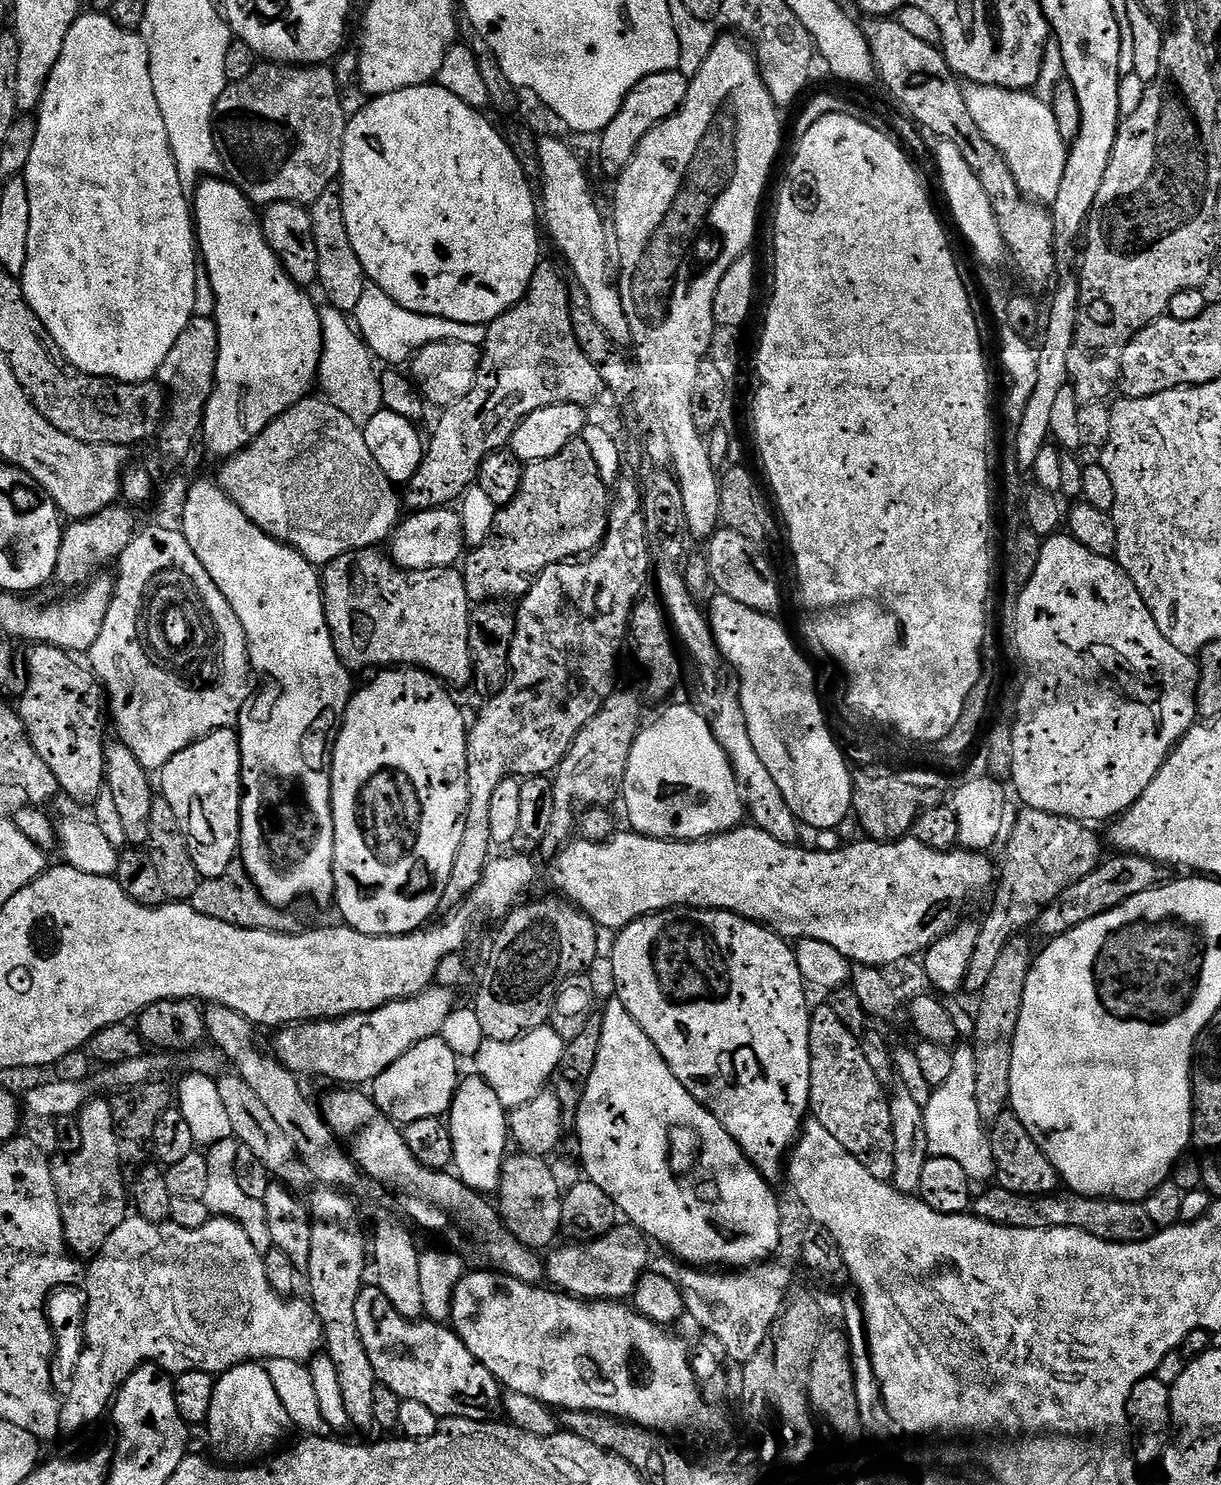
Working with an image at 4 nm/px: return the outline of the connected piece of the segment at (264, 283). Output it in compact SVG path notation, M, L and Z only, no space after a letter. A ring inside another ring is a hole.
M205 178L196 185L194 189L194 199L190 207L194 213L194 231L198 245L198 256L202 261L202 271L210 278L210 286L214 286L214 302L216 303L216 329L218 330L218 366L216 367L216 385L210 394L210 402L204 411L204 426L202 429L202 444L205 444L214 455L219 458L236 456L243 448L250 446L274 418L278 418L290 406L294 406L299 400L305 399L308 392L317 383L320 374L320 359L324 353L324 327L320 321L320 308L310 297L307 296L305 289L295 282L286 274L286 270L280 264L279 258L270 250L270 246L264 237L264 225L257 209L248 201L246 194L238 190L232 181L227 178Z

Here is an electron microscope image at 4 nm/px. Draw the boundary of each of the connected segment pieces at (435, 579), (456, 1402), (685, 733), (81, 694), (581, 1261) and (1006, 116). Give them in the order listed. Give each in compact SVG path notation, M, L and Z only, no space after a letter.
M362 548L359 552L347 552L337 560L323 565L326 622L332 631L338 658L356 674L363 668L387 670L407 666L422 668L448 686L471 685L474 680L474 665L468 635L472 614L463 575L455 567L409 572L406 568L397 568L385 553L384 556L376 548Z
M365 1286L358 1294L358 1306L354 1306L354 1314L358 1318L358 1338L362 1338L362 1346L366 1346L366 1354L370 1358L370 1366L374 1366L377 1381L394 1390L401 1401L422 1402L422 1406L426 1406L426 1410L430 1410L437 1418L488 1422L495 1417L492 1416L495 1412L501 1411L500 1381L474 1358L474 1354L470 1354L470 1350L466 1350L451 1327L427 1318L402 1318L402 1314L390 1306L390 1298L386 1298L386 1294L382 1294L382 1290L375 1286Z
M669 703L664 713L653 722L652 725L641 727L640 733L636 736L634 746L630 750L630 762L626 766L624 775L624 787L622 789L622 801L624 808L628 811L628 820L631 831L639 832L641 836L652 836L656 840L705 840L708 836L716 836L719 832L731 832L733 828L739 828L745 823L746 809L744 807L744 795L740 793L738 778L728 761L726 750L714 738L712 727L708 725L708 717L703 712L697 710L691 703L672 704Z
M36 644L28 652L28 689L24 692L24 697L18 703L18 711L21 720L24 721L24 728L28 732L30 742L34 746L34 750L38 750L38 754L42 758L42 762L46 762L46 766L50 766L50 770L54 770L54 778L58 778L58 786L63 795L68 795L70 799L77 800L80 804L95 805L96 799L100 797L102 789L105 787L105 765L104 765L104 747L106 736L100 729L100 700L102 704L102 688L98 683L95 675L83 663L79 664L77 657L70 652L63 652L61 648L55 648L53 644Z
M624 1222L596 1240L568 1242L565 1243L565 1248L557 1247L549 1251L546 1256L546 1276L549 1281L556 1283L553 1285L559 1291L569 1296L589 1302L624 1302L635 1293L638 1282L649 1271L648 1244L649 1237L640 1229L633 1228L631 1223Z
M968 84L963 93L966 110L970 110L970 118L974 118L978 130L982 130L985 138L1004 155L1010 166L1010 174L1014 174L1014 182L1018 182L1021 192L1033 202L1045 206L1051 205L1052 200L1058 198L1058 186L1062 186L1062 174L1066 174L1069 149L1062 134L1058 134L1058 122L1054 122L1051 107L1043 104L1028 90L1015 92L1009 88Z

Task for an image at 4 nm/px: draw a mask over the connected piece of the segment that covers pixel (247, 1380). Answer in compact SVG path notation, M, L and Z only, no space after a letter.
M263 1363L239 1364L228 1372L219 1373L206 1425L208 1440L218 1451L228 1456L264 1458L281 1447L280 1439L288 1428L286 1406L282 1406L282 1398L278 1398L278 1390L274 1390L274 1382L270 1382L270 1374Z

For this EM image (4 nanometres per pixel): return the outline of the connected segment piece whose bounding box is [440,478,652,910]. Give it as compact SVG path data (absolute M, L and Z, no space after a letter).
M627 478L621 479L614 488L614 499L610 504L610 519L608 521L608 534L604 538L602 547L591 553L587 558L579 562L565 562L563 564L551 564L543 574L536 577L532 589L519 601L520 609L515 609L516 633L514 642L510 650L510 675L507 684L495 693L496 696L480 712L480 717L476 721L471 721L468 729L468 757L466 758L466 778L468 779L468 809L464 819L464 829L462 830L462 842L458 842L458 854L454 858L454 870L450 870L450 882L446 882L446 890L442 890L441 909L456 910L463 905L465 900L478 890L478 882L482 882L484 871L489 860L494 856L494 845L490 838L490 798L494 795L494 790L498 787L498 782L502 782L507 776L517 778L527 778L539 776L541 773L552 774L559 768L564 756L572 748L572 743L578 738L582 726L602 710L606 698L610 698L612 693L617 691L616 684L616 663L620 660L620 651L625 651L626 637L628 635L628 619L632 613L632 608L637 600L645 595L648 584L648 571L652 568L652 548L648 545L650 533L648 531L648 519L644 517L644 502L642 499L642 488L639 483L635 484Z

